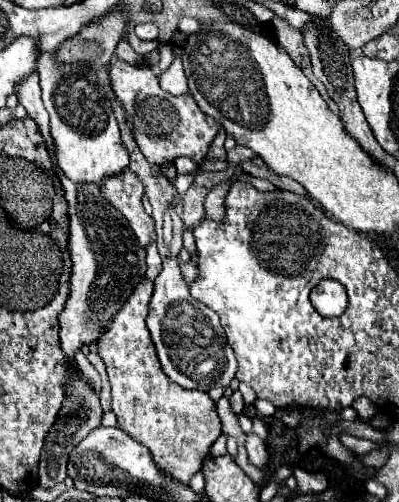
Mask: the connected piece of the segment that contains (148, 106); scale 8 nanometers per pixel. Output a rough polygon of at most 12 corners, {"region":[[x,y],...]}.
{"region":[[113,59],[113,93],[135,143],[161,171],[177,157],[199,165],[219,123],[191,95],[173,97],[157,65]]}

